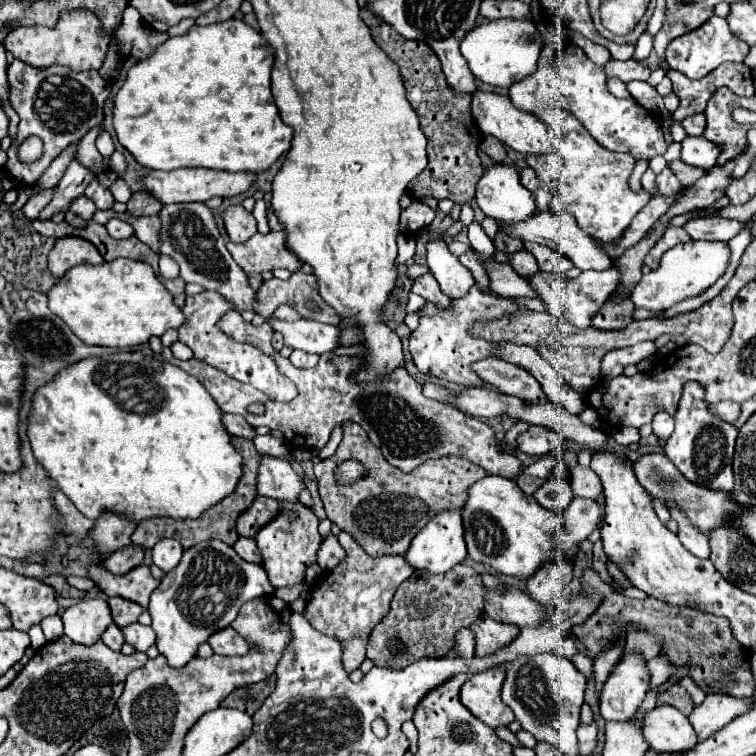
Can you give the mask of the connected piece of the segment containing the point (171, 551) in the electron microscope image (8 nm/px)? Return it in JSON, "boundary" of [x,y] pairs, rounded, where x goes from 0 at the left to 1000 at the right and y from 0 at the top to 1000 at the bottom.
{"boundary":[[[233,713],[209,716],[209,721],[204,721],[204,726],[201,726],[204,747],[209,747],[217,758],[230,753],[235,747],[238,737],[241,737],[241,721]]]}

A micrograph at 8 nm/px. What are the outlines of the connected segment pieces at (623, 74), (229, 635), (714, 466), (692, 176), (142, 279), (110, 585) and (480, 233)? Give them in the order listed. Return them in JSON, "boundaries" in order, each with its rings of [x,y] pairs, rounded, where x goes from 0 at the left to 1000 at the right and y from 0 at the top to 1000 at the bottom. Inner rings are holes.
{"boundaries":[[[[807,78],[796,91],[799,91],[799,99],[804,104],[817,102],[825,110],[839,107],[839,104],[857,104],[860,102],[860,89],[852,86],[849,81],[841,81],[841,78],[831,78],[831,81]]],[[[299,829],[299,832],[291,832],[288,837],[280,837],[275,853],[288,866],[323,866],[328,861],[325,848],[307,829]]],[[[910,504],[902,517],[902,528],[897,533],[897,544],[892,549],[894,567],[881,583],[878,599],[892,610],[892,615],[899,620],[899,626],[926,642],[942,644],[942,647],[960,647],[968,649],[971,644],[971,623],[968,623],[968,602],[971,602],[971,583],[976,575],[976,567],[968,560],[955,557],[950,549],[939,544],[939,536],[934,536],[931,528],[934,517],[929,509]]],[[[889,213],[889,216],[884,216],[884,221],[886,221],[886,226],[897,234],[897,239],[899,239],[902,245],[907,245],[907,247],[918,245],[918,239],[931,231],[931,224],[907,218],[905,213]]],[[[151,343],[135,351],[103,351],[85,361],[82,369],[63,388],[63,409],[74,414],[98,443],[103,443],[114,456],[143,456],[169,462],[193,454],[198,446],[212,446],[220,435],[235,435],[243,427],[243,417],[230,403],[228,390],[212,374],[204,356],[196,348],[177,343]]],[[[138,742],[122,745],[116,750],[116,763],[143,787],[159,787],[164,792],[172,792],[188,803],[196,803],[198,784],[206,779],[209,769],[198,761],[196,747],[183,747],[183,753],[172,753],[172,758],[164,758],[161,763],[151,763],[143,753],[138,753]]],[[[624,292],[624,295],[619,298],[619,316],[622,316],[622,324],[624,324],[627,332],[638,335],[643,343],[651,340],[653,324],[651,324],[648,313],[640,308],[640,303],[638,303],[638,298],[635,298],[632,292]]]]}

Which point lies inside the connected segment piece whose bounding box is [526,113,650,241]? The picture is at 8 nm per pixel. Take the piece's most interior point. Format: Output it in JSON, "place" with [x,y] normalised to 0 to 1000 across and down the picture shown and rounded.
{"place":[780,241]}

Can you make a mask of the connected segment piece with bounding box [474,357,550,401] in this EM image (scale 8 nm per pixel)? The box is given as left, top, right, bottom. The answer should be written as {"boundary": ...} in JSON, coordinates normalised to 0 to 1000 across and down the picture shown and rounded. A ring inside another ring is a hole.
{"boundary":[[[638,475],[627,480],[627,491],[646,507],[664,515],[669,522],[690,525],[690,530],[728,530],[714,507],[690,485],[667,475]]]}

